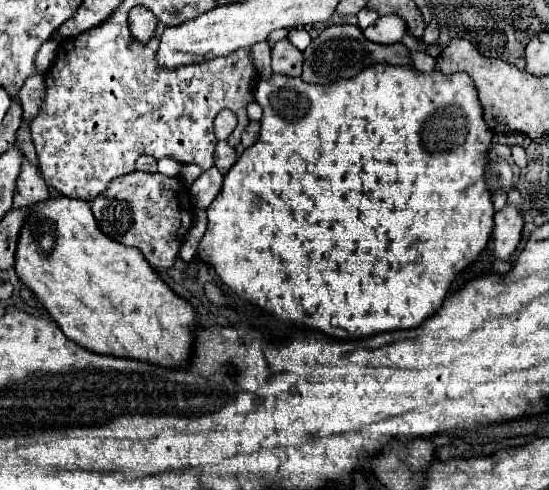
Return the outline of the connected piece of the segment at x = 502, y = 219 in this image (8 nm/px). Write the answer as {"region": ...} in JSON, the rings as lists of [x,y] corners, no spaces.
{"region":[[[505,204],[497,214],[495,214],[495,230],[493,230],[493,236],[495,236],[495,256],[501,258],[501,260],[507,260],[519,240],[521,240],[521,230],[523,230],[523,216],[519,212],[517,206],[513,204]]]}

